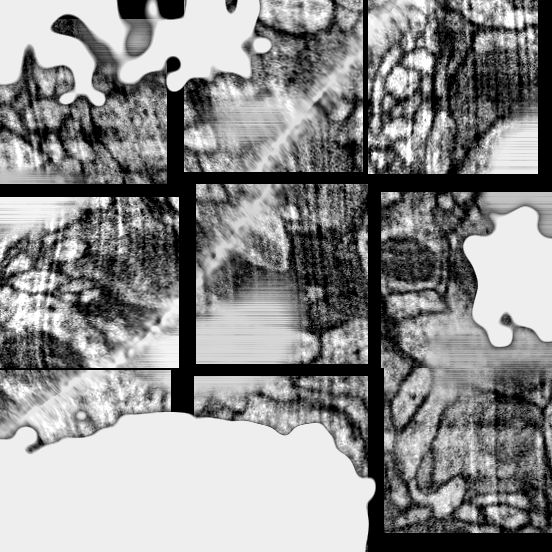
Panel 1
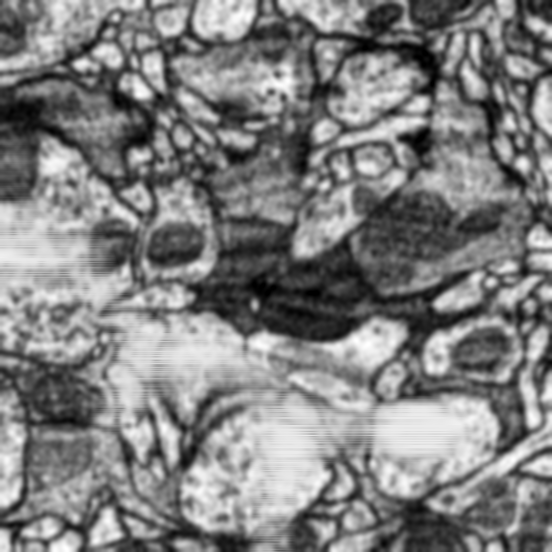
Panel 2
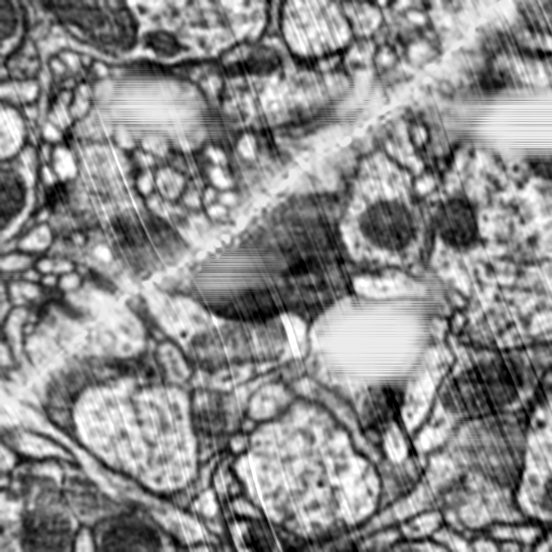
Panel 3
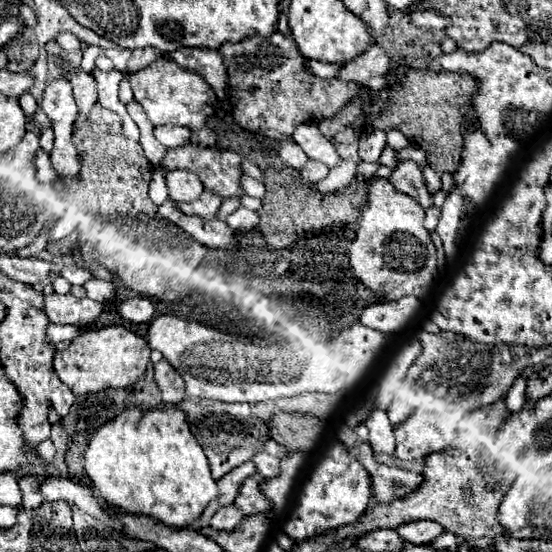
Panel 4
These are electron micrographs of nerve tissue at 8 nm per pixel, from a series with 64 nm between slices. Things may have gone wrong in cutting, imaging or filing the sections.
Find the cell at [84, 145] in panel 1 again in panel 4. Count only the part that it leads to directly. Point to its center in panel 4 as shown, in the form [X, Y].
[84, 85]

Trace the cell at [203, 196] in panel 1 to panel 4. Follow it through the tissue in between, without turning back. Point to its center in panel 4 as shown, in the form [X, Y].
[183, 186]

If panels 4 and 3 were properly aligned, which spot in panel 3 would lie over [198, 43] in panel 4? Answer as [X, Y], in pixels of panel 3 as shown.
[192, 55]

